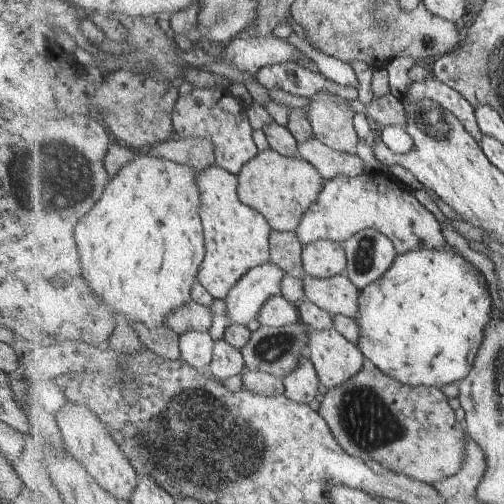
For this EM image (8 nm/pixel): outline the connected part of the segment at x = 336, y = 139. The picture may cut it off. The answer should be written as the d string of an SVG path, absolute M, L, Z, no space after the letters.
M318 92L310 97L307 108L308 119L319 140L341 152L355 153L360 138L354 125L356 112L350 104L349 93Z

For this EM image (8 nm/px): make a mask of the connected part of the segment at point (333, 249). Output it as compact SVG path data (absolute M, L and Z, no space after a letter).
M315 241L304 246L302 261L308 275L329 278L348 270L346 248L337 241Z

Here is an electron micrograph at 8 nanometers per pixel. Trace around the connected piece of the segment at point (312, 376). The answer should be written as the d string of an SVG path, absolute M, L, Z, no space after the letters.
M303 355L298 367L284 380L284 395L298 403L311 404L319 393L320 378L310 357Z

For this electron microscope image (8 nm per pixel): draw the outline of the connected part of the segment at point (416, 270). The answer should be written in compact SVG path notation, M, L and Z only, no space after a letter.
M417 249L414 251L400 254L394 260L389 271L385 275L378 278L374 283L366 286L361 290L362 295L359 299L359 312L356 316L357 324L360 328L360 337L357 342L358 347L364 354L365 358L372 360L384 373L387 373L391 378L398 380L403 385L415 387L429 387L440 389L451 383L458 383L471 372L474 367L476 356L479 349L482 347L486 335L486 326L493 320L491 318L491 289L487 277L474 264L471 264L466 258L462 258L457 252L451 250L443 251L437 249Z

